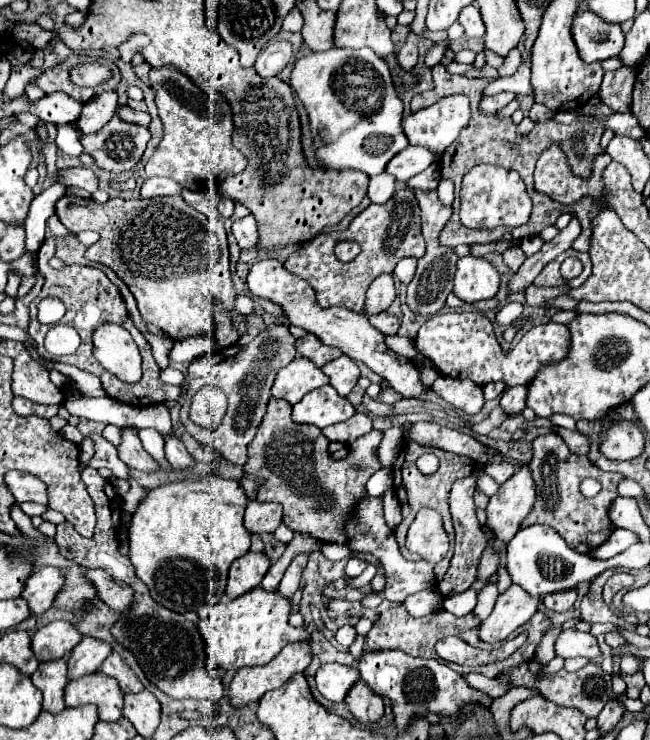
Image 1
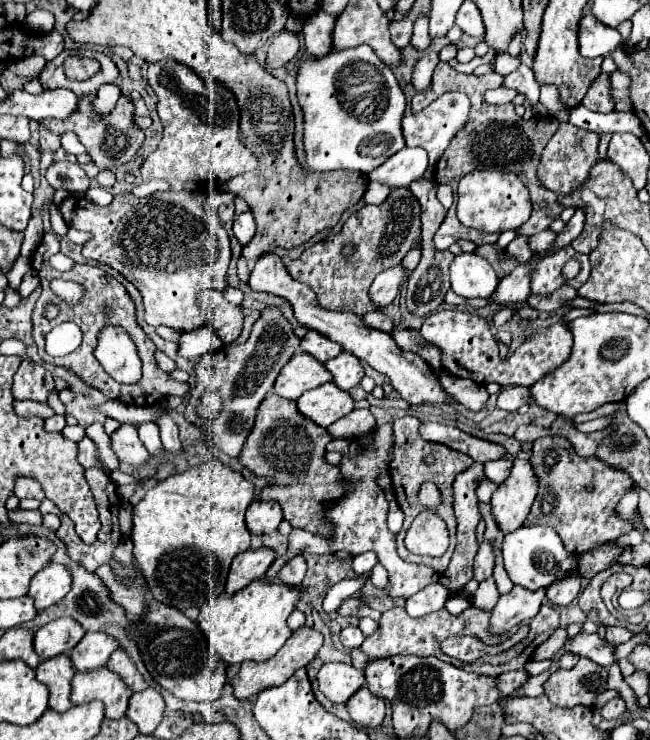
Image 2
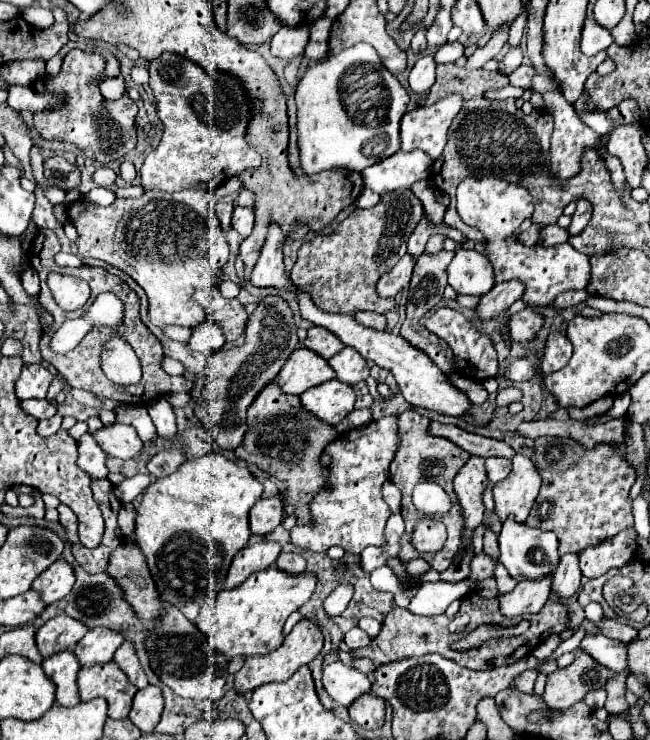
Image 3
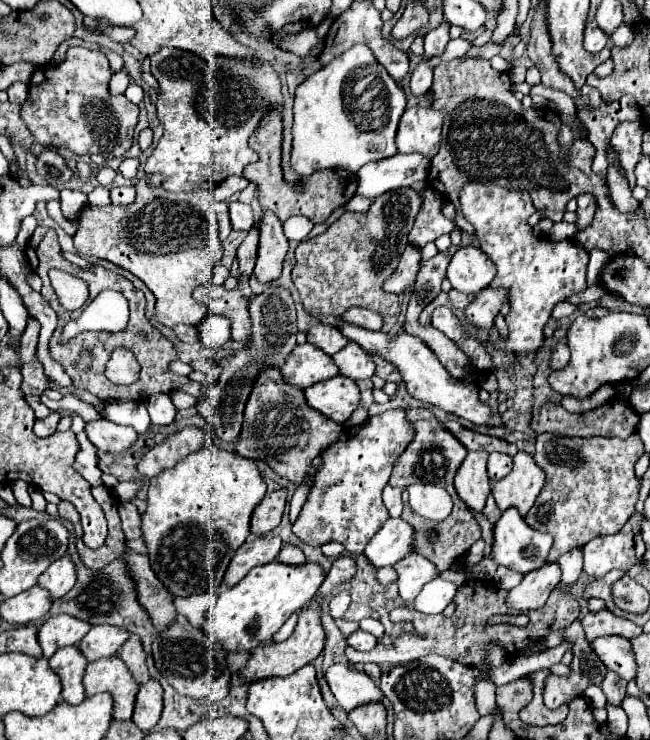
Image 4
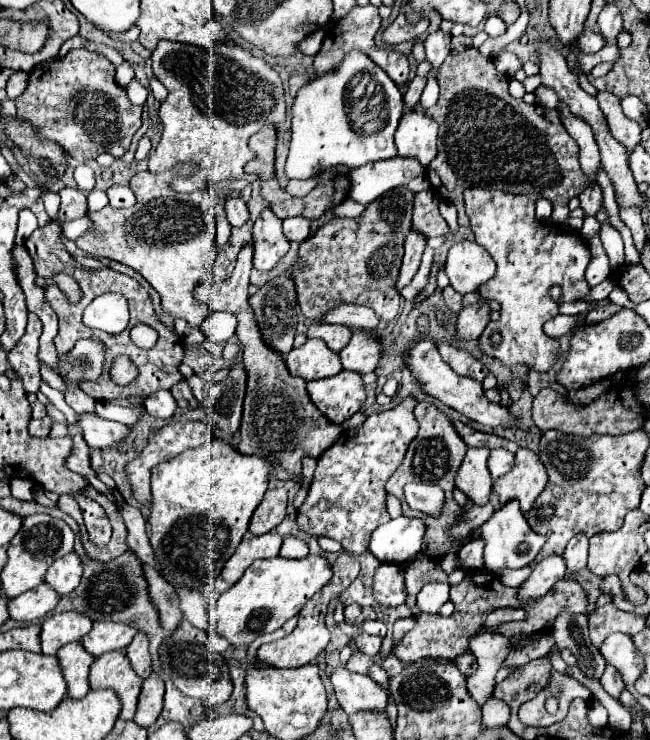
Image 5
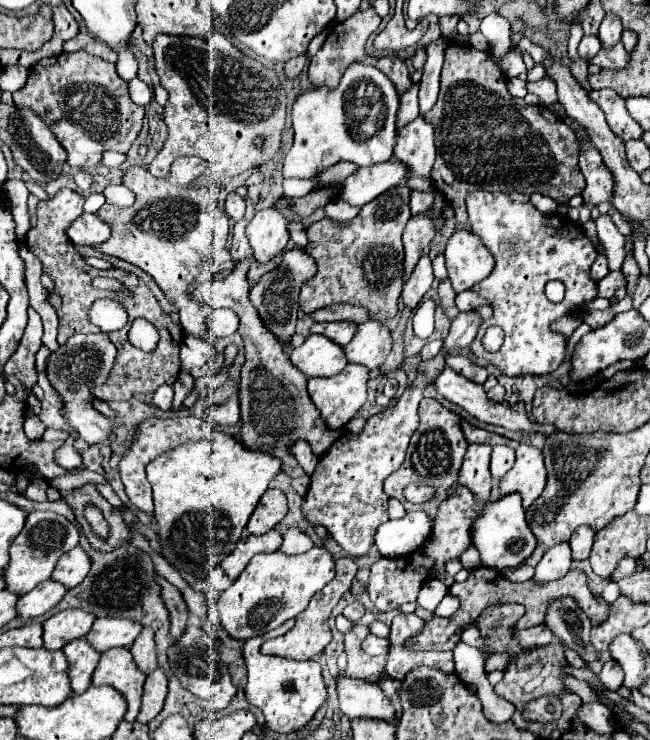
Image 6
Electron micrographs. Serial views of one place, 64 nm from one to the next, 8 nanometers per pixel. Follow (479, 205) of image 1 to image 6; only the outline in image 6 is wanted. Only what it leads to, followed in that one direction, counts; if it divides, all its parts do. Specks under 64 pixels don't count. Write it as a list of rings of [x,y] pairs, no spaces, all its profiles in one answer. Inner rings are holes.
[[[476,190],[468,194],[466,206],[472,232],[482,238],[496,262],[490,276],[470,288],[486,298],[494,312],[490,320],[482,320],[470,344],[472,354],[488,360],[506,376],[554,372],[564,360],[566,336],[554,332],[550,326],[562,316],[580,312],[582,306],[598,296],[598,282],[590,276],[590,266],[596,260],[594,244],[576,222],[558,214],[542,214],[526,194]],[[548,280],[560,280],[566,286],[566,296],[560,304],[552,304],[544,296]],[[494,324],[504,330],[504,344],[492,354],[482,348],[482,336]]]

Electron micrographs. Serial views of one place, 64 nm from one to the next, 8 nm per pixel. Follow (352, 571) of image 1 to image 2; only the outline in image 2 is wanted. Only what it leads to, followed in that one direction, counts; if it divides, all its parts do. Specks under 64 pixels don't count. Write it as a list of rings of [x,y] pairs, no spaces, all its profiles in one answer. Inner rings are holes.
[[[364,552],[364,554],[354,556],[352,568],[354,568],[354,572],[356,572],[356,574],[364,574],[364,572],[370,572],[376,564],[378,564],[376,554],[374,554],[374,552]]]

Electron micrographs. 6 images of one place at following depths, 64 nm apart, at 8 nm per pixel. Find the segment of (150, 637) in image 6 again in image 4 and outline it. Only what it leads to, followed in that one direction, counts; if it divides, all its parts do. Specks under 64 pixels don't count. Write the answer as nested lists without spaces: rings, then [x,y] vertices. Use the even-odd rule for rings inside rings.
[[[132,636],[124,648],[120,650],[120,658],[126,662],[126,666],[130,668],[132,676],[136,678],[136,682],[148,682],[150,674],[148,674],[148,666],[146,666],[146,652],[142,648],[142,640],[140,636]]]

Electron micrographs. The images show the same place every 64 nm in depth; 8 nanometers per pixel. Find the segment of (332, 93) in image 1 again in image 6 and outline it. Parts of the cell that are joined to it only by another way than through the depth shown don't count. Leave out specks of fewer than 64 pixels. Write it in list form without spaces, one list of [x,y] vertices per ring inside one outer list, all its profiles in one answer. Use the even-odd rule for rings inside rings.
[[[352,64],[336,90],[314,88],[298,96],[292,108],[294,144],[284,158],[284,178],[312,180],[342,160],[358,166],[390,160],[396,146],[398,102],[400,96],[394,84],[380,70],[366,64]]]

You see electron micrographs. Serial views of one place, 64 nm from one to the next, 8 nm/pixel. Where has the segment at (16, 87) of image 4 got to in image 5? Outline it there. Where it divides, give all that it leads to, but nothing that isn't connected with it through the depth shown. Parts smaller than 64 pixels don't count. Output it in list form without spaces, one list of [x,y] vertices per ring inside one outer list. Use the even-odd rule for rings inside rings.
[[[22,70],[14,72],[14,74],[12,74],[12,78],[8,78],[6,92],[8,92],[8,96],[10,96],[12,100],[24,92],[24,88],[26,88],[26,80],[28,80],[28,74],[26,74],[26,72],[22,72]]]

